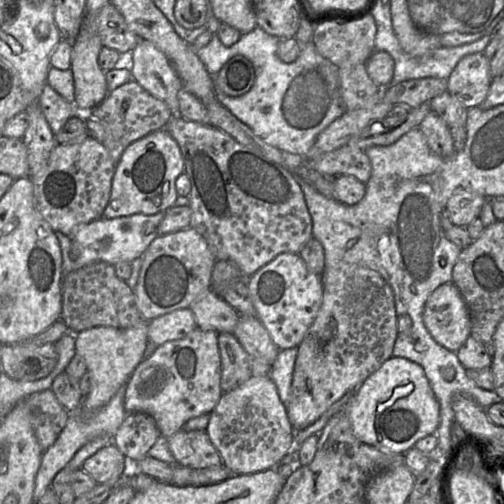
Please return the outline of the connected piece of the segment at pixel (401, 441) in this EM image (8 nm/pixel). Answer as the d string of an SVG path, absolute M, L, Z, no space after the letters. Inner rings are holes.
M393 356L362 383L347 403L347 414L356 438L393 454L405 454L418 440L435 434L440 424L440 404L423 367Z

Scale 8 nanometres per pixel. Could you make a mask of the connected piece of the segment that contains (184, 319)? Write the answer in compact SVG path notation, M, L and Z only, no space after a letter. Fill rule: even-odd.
M181 308L161 315L148 322L148 325L149 341L157 346L182 339L197 328L194 313L190 308Z

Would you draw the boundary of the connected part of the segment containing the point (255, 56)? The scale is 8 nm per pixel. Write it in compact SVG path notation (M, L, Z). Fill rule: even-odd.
M301 19L295 39L300 43L302 49L298 58L292 63L285 63L278 57L277 51L281 39L266 33L259 26L256 26L251 32L241 35L239 40L229 47L224 46L217 35L213 35L206 46L196 51L211 76L215 76L232 57L236 55L246 57L252 63L255 71L255 82L252 88L239 97L227 96L221 90L216 90L217 100L238 120L249 126L254 134L266 144L301 156L308 153L318 135L325 128L346 112L340 95L339 68L318 52L312 42L313 34L314 27Z

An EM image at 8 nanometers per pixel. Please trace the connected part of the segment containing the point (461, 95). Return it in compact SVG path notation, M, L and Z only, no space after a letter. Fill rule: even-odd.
M483 53L463 57L447 79L447 91L465 108L479 107L486 99L492 78Z

